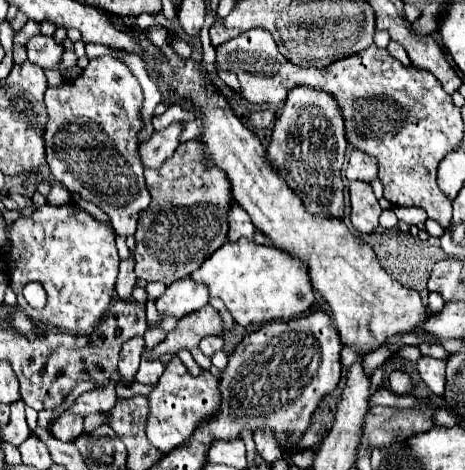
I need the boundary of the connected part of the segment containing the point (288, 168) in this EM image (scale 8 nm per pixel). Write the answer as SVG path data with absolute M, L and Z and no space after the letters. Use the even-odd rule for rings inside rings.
M311 86L293 88L285 100L281 116L273 126L267 158L283 174L287 186L299 194L309 212L327 212L335 218L343 216L341 166L345 148L345 126L337 100Z

